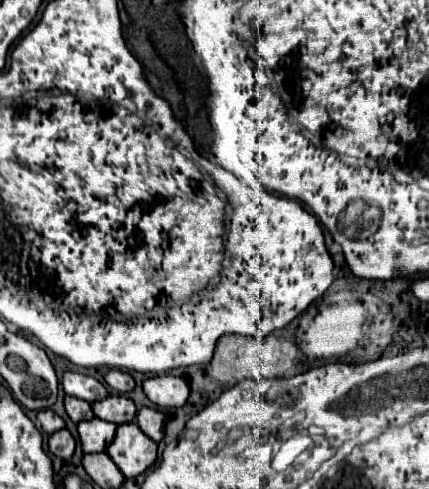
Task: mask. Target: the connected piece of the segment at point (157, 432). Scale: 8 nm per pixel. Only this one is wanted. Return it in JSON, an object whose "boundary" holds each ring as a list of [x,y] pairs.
{"boundary":[[[143,407],[137,411],[137,425],[141,427],[141,431],[151,437],[153,441],[161,441],[163,439],[163,431],[165,431],[165,417],[161,411],[151,409],[151,407]]]}

